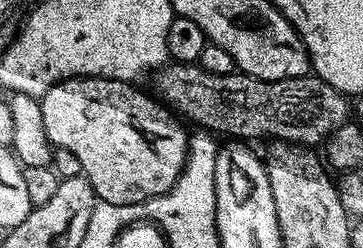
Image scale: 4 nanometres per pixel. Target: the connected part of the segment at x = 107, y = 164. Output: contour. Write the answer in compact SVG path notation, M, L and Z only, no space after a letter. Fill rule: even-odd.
M80 76L59 81L39 100L41 122L45 122L45 134L49 134L52 149L69 150L69 154L81 162L82 176L92 184L96 197L105 204L125 206L157 198L174 186L187 164L189 132L154 95L146 96L135 87L126 80Z

